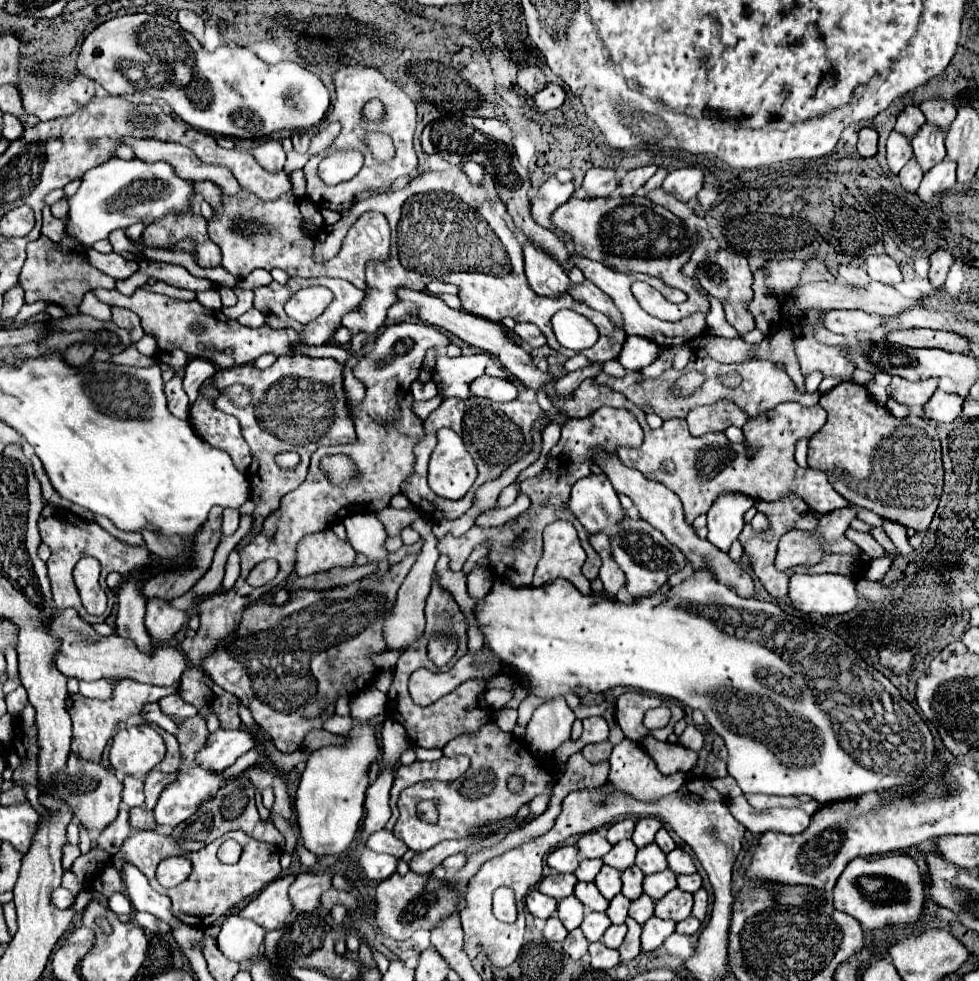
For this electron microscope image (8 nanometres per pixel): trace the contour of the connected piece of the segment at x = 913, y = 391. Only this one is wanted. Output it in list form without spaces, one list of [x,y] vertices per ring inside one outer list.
[[[892,376],[890,382],[890,398],[896,400],[898,404],[910,406],[910,408],[918,408],[922,406],[938,388],[938,380],[930,378],[930,380],[918,380],[918,382],[908,382],[900,376]]]

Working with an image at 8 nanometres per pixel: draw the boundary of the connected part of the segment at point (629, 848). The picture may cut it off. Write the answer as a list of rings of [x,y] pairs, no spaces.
[[[624,840],[624,842],[618,842],[602,860],[604,860],[604,864],[624,872],[626,868],[630,868],[634,864],[636,852],[638,852],[636,844],[632,840]]]

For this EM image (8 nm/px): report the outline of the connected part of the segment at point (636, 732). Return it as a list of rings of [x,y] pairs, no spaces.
[[[626,692],[618,698],[616,702],[616,720],[624,732],[624,736],[636,744],[642,742],[642,738],[648,734],[648,730],[642,724],[642,718],[646,714],[646,710],[650,708],[658,708],[658,706],[670,706],[672,710],[672,718],[668,722],[666,728],[662,730],[654,730],[652,736],[656,740],[666,740],[668,734],[674,732],[674,724],[684,718],[684,712],[680,706],[676,706],[674,702],[664,702],[658,696],[648,696],[642,692]]]

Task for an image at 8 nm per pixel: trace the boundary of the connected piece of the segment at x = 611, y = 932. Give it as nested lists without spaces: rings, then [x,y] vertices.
[[[622,924],[622,926],[610,926],[610,928],[604,932],[602,942],[604,942],[608,948],[618,948],[618,946],[622,944],[624,936],[626,936],[626,926],[624,926],[624,924]]]

